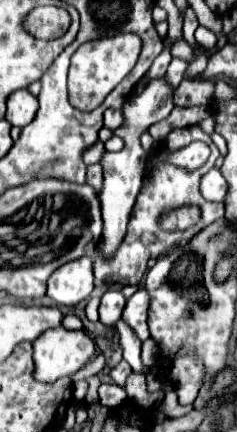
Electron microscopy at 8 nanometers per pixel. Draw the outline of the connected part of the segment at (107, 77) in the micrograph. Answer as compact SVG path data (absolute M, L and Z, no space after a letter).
M116 34L104 40L92 40L88 44L82 44L70 64L70 74L68 74L68 98L74 104L74 108L82 112L90 112L92 108L98 108L104 98L128 76L128 72L134 68L138 54L142 48L142 40L132 34Z

